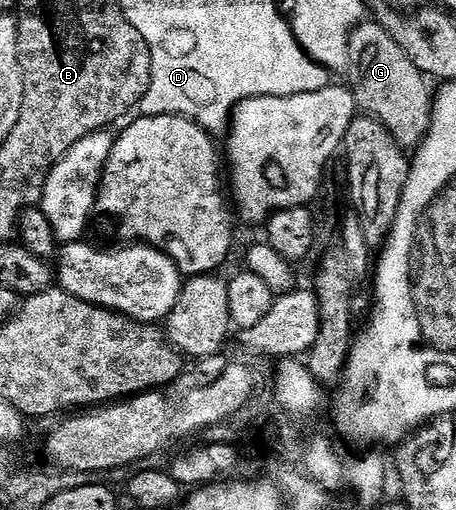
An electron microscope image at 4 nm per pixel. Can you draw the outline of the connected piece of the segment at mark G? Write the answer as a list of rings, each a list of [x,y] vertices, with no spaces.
[[[366,20],[351,33],[346,78],[357,107],[377,118],[401,148],[415,148],[423,142],[432,123],[433,87],[428,87],[429,79],[379,21]]]

